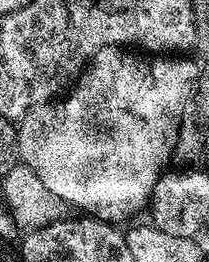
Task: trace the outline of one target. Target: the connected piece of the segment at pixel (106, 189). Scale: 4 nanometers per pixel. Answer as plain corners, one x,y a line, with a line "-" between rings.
108,46
99,52
95,52
89,59
89,65
77,75
75,81
68,87
64,96
58,97
51,102
44,102
35,108
31,108
19,121
17,127
17,157
50,192
55,192
74,211
82,210
82,215
98,222
111,222
121,224
124,218
129,218
137,209
150,199
153,188
161,175
165,173
167,164
168,145
175,137
175,128
178,123
178,115
181,114
183,97
189,91
189,81
183,80
183,68
174,68
175,57
173,56
142,56
137,52
130,52
128,49
119,46

